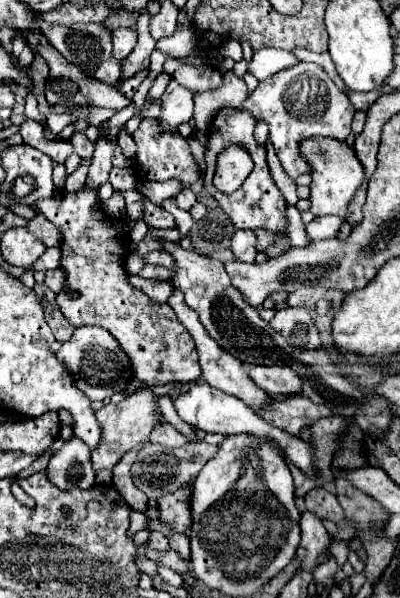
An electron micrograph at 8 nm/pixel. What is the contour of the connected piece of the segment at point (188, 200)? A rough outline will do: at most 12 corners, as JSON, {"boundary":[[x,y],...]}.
{"boundary":[[188,186],[174,200],[182,210],[196,204],[196,196]]}

